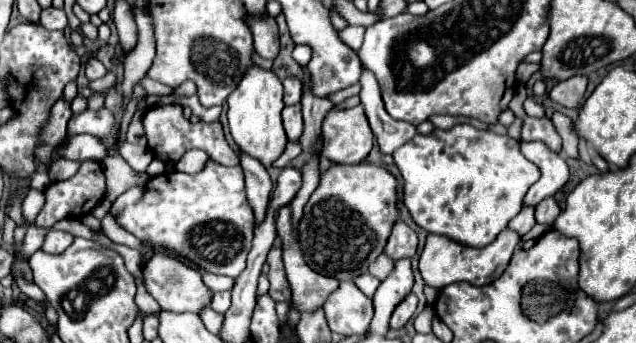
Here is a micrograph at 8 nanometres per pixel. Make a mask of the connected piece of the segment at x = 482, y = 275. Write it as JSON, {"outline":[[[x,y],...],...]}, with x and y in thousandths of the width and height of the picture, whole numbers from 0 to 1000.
{"outline":[[[792,671],[789,682],[780,688],[780,700],[774,711],[767,711],[761,723],[739,723],[739,717],[726,717],[726,711],[720,711],[701,688],[673,682],[670,711],[664,723],[664,741],[660,741],[664,816],[670,834],[679,834],[686,845],[692,845],[711,822],[736,822],[742,834],[770,828],[789,805],[789,793],[796,787],[814,706],[818,706],[818,688],[805,671]]]}

